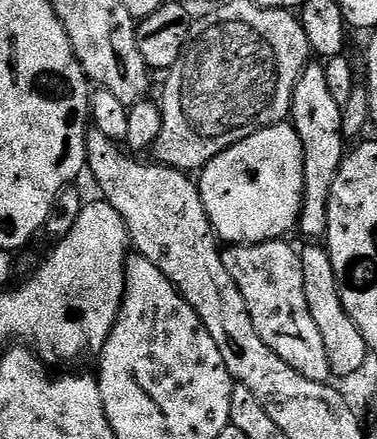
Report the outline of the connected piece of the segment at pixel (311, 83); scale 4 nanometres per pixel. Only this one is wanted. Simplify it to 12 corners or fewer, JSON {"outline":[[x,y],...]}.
{"outline":[[307,63],[290,119],[304,149],[297,230],[328,229],[332,181],[348,150],[326,69]]}

